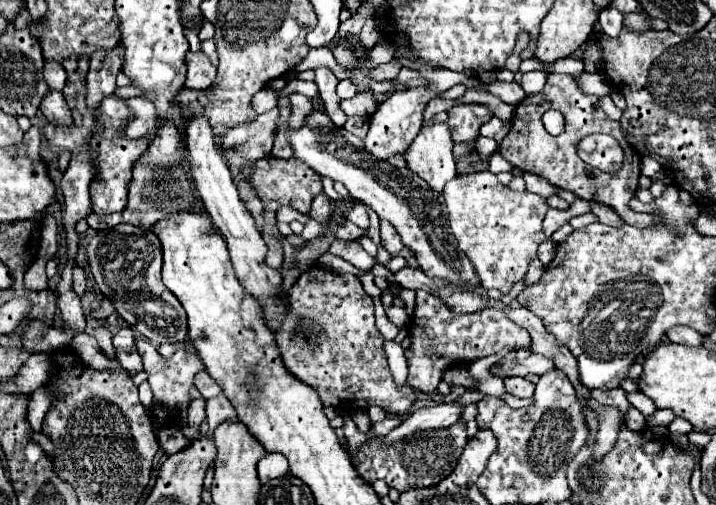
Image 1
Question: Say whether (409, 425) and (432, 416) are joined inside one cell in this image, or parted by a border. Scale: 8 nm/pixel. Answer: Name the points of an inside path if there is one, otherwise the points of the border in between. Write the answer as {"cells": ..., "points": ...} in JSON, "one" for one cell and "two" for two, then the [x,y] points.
{"cells":"one","points":[[420,419]]}

